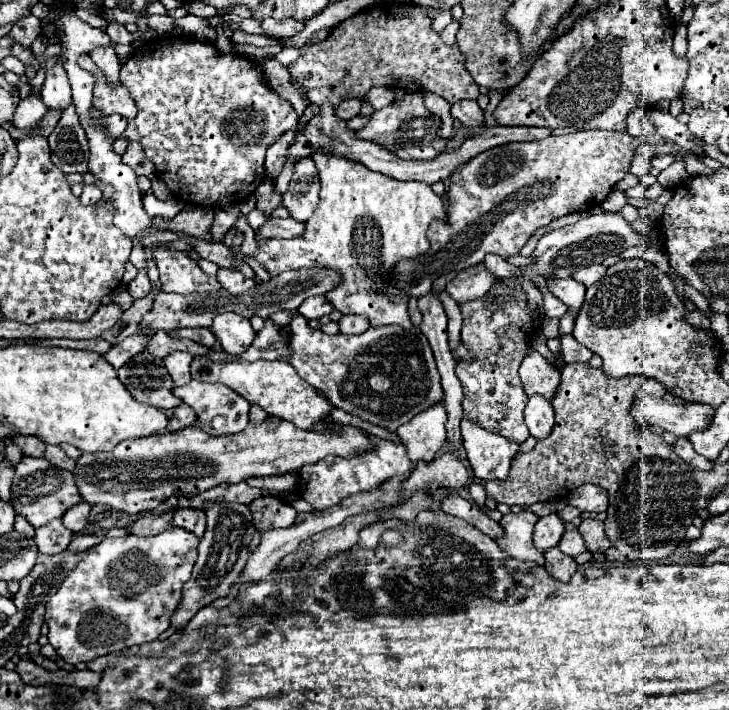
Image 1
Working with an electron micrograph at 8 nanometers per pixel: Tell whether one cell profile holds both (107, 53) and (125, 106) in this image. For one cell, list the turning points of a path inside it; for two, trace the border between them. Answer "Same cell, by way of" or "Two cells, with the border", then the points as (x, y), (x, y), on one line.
Two cells, with the border (90, 53), (90, 58), (92, 58), (92, 60), (96, 63), (96, 66), (100, 68), (100, 70), (104, 73), (104, 78), (113, 85), (119, 83)

